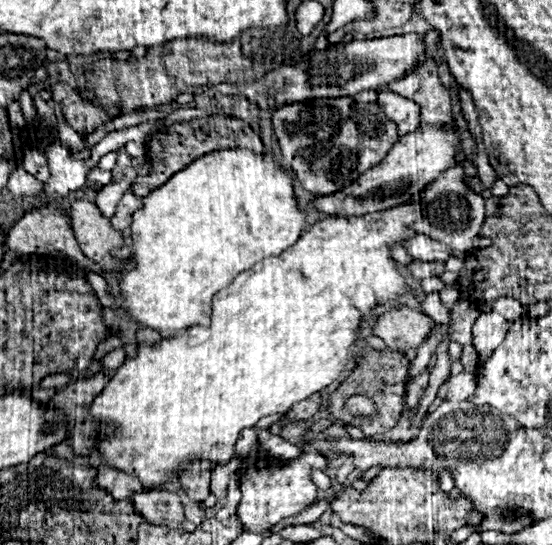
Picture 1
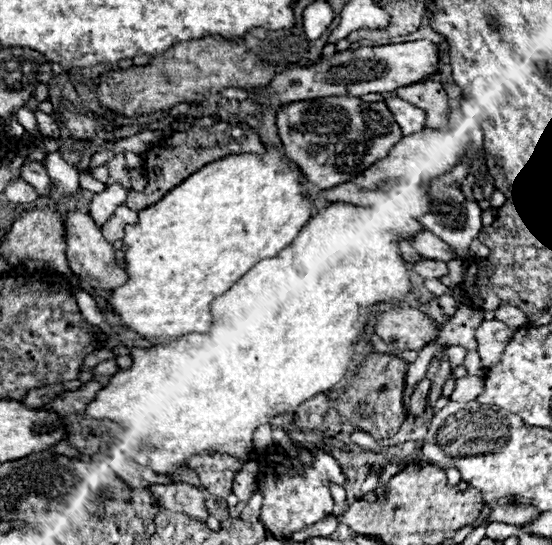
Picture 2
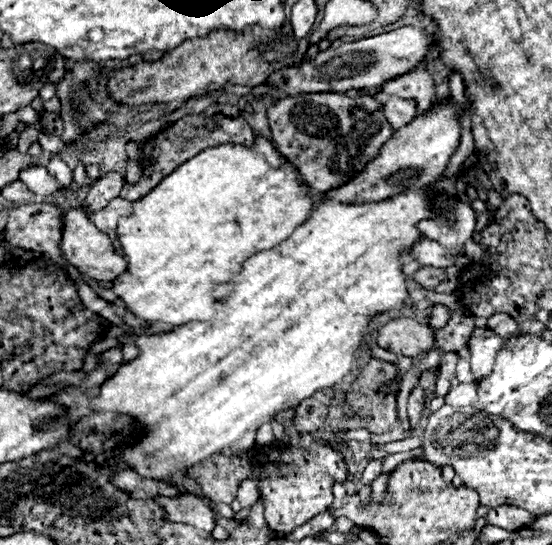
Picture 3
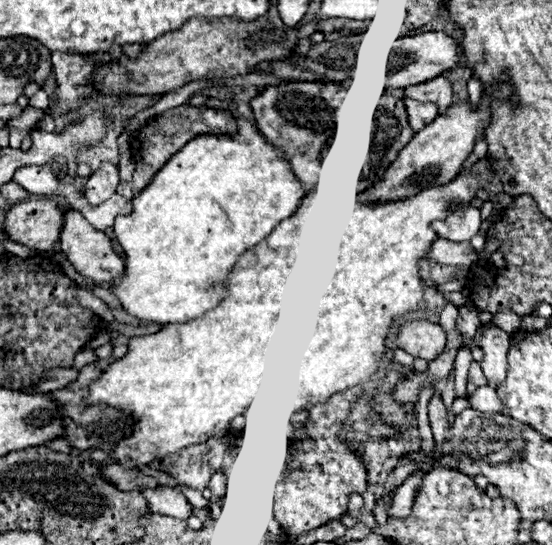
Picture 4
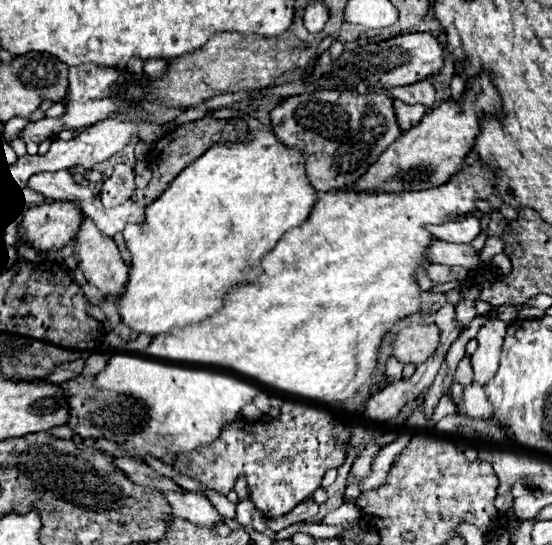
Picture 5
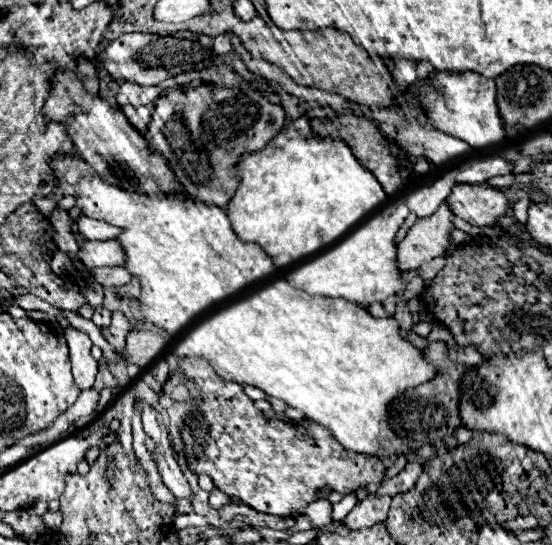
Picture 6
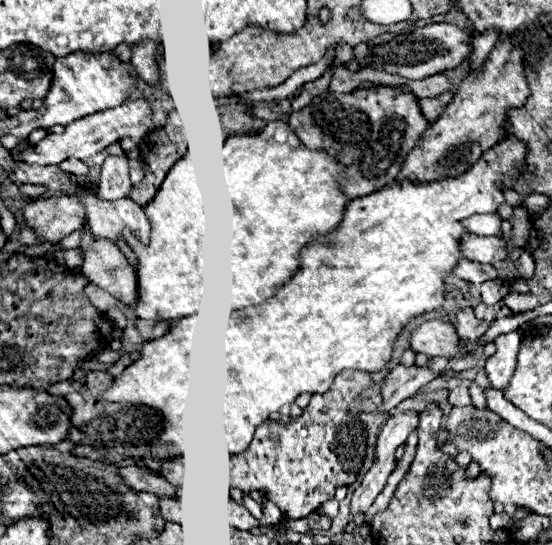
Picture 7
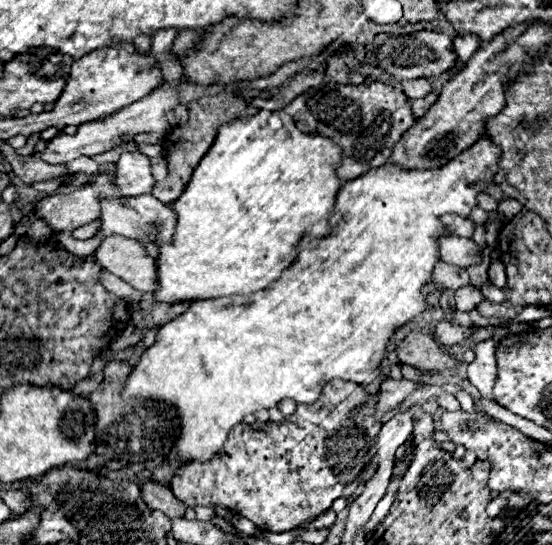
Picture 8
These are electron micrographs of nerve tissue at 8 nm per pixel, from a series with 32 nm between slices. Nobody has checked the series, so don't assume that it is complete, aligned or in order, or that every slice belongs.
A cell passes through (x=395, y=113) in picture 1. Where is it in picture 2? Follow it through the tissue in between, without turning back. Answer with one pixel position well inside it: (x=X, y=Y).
(x=412, y=119)

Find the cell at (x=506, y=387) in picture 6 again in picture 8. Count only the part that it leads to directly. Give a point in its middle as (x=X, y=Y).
(x=37, y=429)

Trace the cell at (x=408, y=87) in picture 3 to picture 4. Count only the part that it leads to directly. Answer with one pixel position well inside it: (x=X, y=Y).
(x=439, y=92)

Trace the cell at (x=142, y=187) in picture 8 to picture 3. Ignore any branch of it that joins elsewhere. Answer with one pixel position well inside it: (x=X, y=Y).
(x=108, y=189)

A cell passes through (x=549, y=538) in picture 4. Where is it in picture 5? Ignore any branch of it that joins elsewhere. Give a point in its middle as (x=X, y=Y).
(x=527, y=504)

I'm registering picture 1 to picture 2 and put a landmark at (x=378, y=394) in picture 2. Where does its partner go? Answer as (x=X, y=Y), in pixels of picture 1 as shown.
(x=378, y=390)

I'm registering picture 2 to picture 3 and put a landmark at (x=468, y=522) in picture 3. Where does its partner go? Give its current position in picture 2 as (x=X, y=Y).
(x=475, y=521)

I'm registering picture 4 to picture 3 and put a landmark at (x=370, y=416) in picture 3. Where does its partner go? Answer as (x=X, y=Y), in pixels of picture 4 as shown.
(x=389, y=422)

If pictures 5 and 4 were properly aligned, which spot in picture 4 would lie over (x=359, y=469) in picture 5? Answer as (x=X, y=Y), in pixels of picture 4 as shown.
(x=387, y=500)

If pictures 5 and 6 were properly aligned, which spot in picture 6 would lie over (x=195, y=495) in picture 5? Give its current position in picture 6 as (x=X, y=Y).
(x=370, y=495)

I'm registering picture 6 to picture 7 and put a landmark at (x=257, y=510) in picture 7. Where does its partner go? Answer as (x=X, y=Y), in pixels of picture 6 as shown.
(x=336, y=511)

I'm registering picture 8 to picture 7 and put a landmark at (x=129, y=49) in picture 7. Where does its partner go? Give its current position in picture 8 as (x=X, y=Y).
(x=147, y=44)

